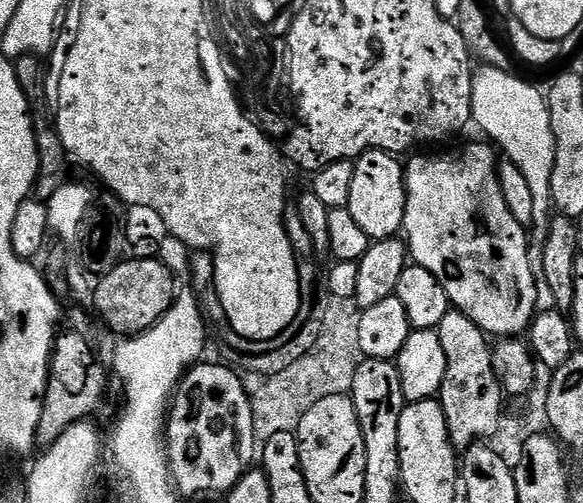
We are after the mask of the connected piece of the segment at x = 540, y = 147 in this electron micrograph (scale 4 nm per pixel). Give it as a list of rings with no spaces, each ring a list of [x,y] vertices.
[[[479,68],[472,83],[472,121],[491,137],[489,140],[499,150],[502,148],[506,152],[505,160],[520,167],[524,179],[528,179],[528,191],[532,195],[532,237],[538,243],[545,241],[552,220],[550,188],[556,163],[556,135],[552,131],[550,106],[543,90],[541,93],[514,73]]]

